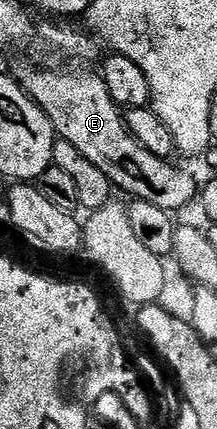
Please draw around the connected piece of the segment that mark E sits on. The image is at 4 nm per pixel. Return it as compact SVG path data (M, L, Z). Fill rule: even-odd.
M23 64L17 71L19 87L31 97L35 105L50 118L55 128L56 137L65 142L73 142L105 178L119 191L128 192L128 197L145 202L153 202L153 206L161 206L161 210L175 214L178 208L186 206L190 200L194 201L197 196L197 184L195 180L183 168L178 168L171 160L157 158L149 150L145 150L133 138L133 134L127 129L127 121L119 105L109 98L109 89L106 88L102 75L95 72L54 72L51 68L34 68L31 64Z

